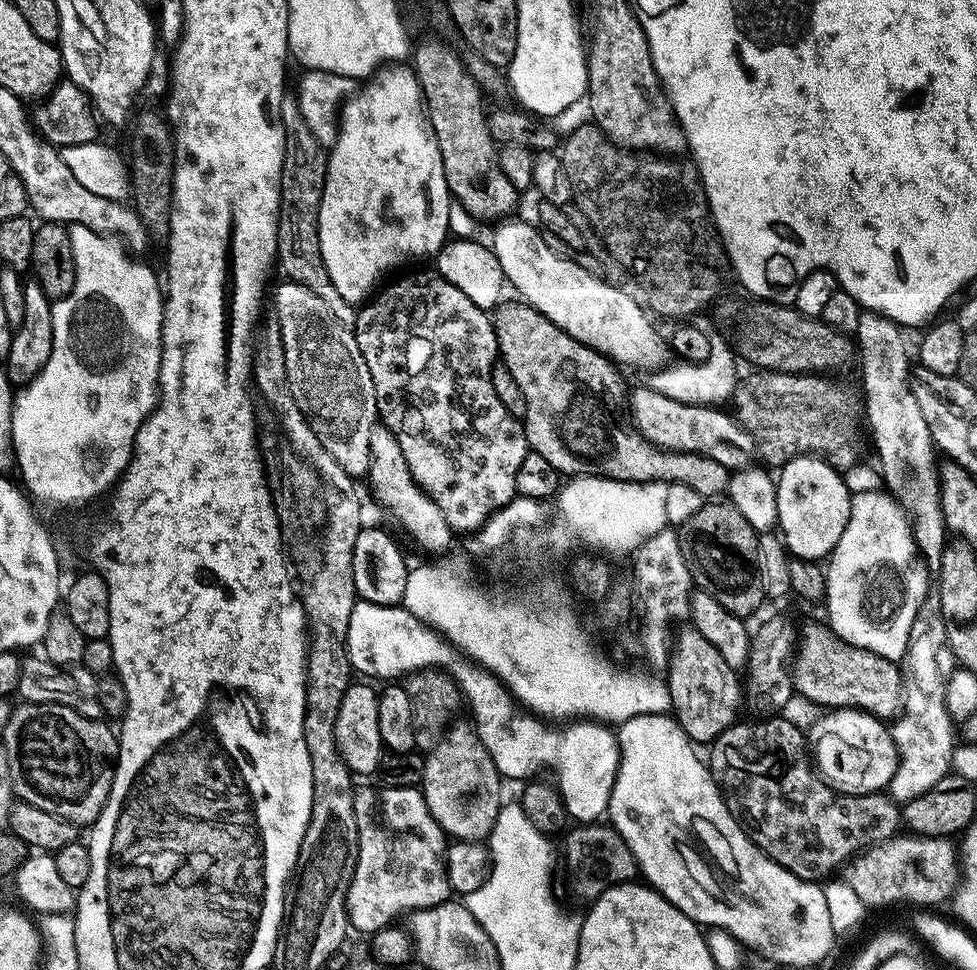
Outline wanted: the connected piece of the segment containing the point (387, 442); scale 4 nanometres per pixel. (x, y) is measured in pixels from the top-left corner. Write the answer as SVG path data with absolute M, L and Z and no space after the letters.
M377 426L372 432L372 465L368 468L367 483L372 483L372 492L382 507L388 508L392 520L424 552L447 553L452 547L454 533L442 518L442 510L414 482L406 458L402 458L402 446L390 434L390 430Z

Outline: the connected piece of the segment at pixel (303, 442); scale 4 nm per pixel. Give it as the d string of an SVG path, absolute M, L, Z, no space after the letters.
M268 316L263 319L259 327L253 353L253 383L257 393L267 399L272 400L272 407L276 412L280 412L281 419L284 420L284 428L288 428L288 438L292 440L292 445L296 446L296 451L301 451L306 457L310 457L319 467L327 470L327 477L334 484L336 499L334 504L340 504L340 508L332 510L332 524L325 532L352 532L352 542L358 538L358 534L364 527L362 521L362 504L354 488L355 481L342 470L338 462L330 458L330 454L317 440L317 436L310 430L305 416L298 408L292 393L290 392L289 380L286 378L286 354L282 343L281 324L275 316Z

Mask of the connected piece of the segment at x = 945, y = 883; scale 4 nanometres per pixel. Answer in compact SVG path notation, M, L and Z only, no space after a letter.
M897 834L890 840L865 847L842 868L842 880L869 908L888 908L891 904L932 906L949 899L958 883L958 848L948 838Z

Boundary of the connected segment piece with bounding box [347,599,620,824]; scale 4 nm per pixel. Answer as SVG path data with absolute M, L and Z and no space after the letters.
M359 599L351 611L347 648L348 657L357 673L390 678L386 680L403 677L420 668L453 669L461 693L472 708L473 727L503 779L526 780L533 777L538 768L553 767L558 776L556 786L562 795L567 815L573 821L576 819L580 824L595 823L607 813L617 766L620 764L620 747L615 733L607 725L580 720L567 725L564 732L546 728L547 723L533 713L524 711L511 692L491 672L476 664L469 665L470 668L455 668L459 658L457 649L414 618L403 606Z

